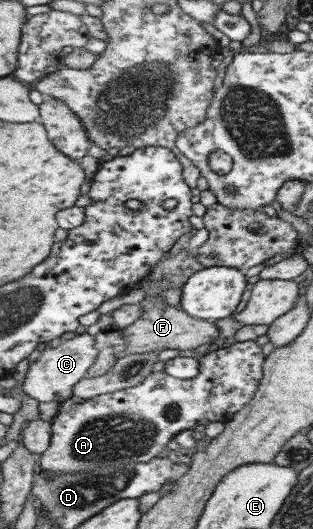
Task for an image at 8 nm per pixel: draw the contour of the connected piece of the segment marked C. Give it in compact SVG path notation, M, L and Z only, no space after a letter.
M83 331L71 339L62 339L50 345L31 361L23 391L30 398L40 402L65 403L73 396L75 385L87 377L95 360L99 358L99 351L96 347L96 338Z

